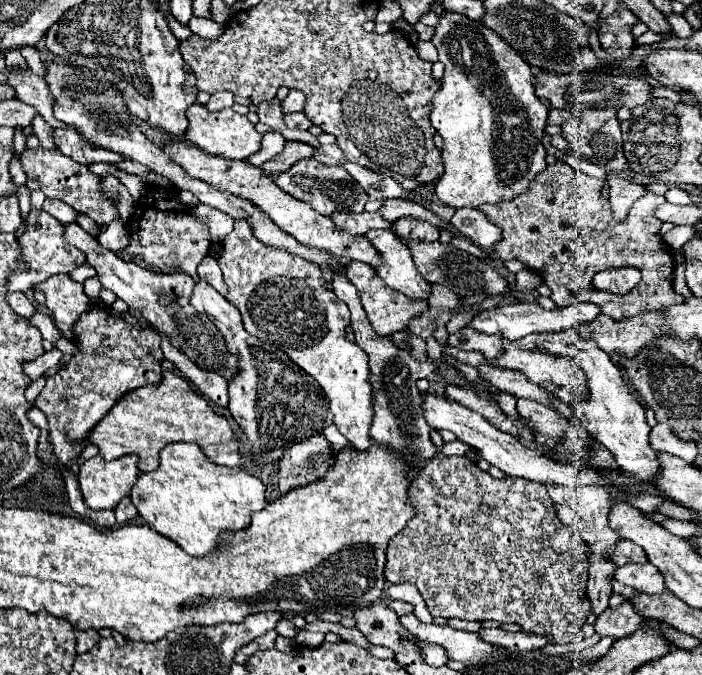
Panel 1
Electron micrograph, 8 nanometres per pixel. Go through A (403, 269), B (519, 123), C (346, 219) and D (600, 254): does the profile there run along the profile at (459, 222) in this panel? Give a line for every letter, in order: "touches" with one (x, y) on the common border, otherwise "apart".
A: apart
B: touches (467, 207)
C: apart
D: touches (491, 223)

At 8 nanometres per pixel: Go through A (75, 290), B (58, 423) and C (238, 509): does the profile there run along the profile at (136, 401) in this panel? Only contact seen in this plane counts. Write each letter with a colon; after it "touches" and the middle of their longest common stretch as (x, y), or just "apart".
A: apart
B: touches (119, 399)
C: touches (199, 447)

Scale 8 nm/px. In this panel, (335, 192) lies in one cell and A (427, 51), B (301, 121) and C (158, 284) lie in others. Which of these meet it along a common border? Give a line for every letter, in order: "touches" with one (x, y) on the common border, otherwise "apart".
A: apart
B: apart
C: apart

